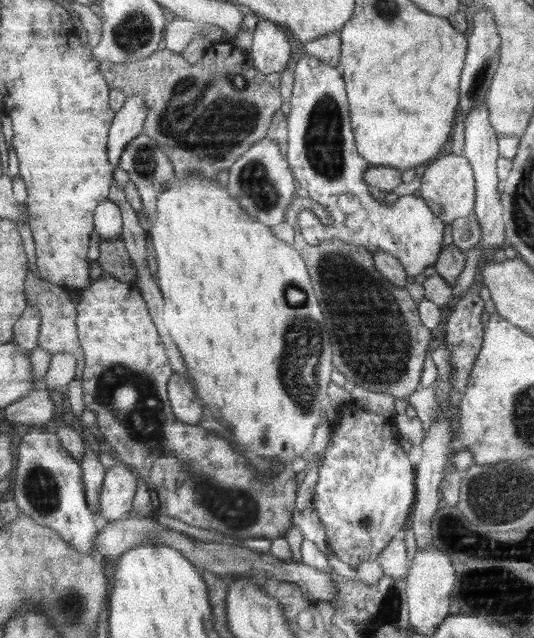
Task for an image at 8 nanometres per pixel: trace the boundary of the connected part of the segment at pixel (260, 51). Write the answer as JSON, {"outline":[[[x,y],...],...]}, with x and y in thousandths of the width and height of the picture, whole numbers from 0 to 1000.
{"outline":[[[496,30],[487,31],[474,50],[474,74],[464,82],[481,111],[504,118],[537,108],[549,83],[541,55],[524,38]]]}

